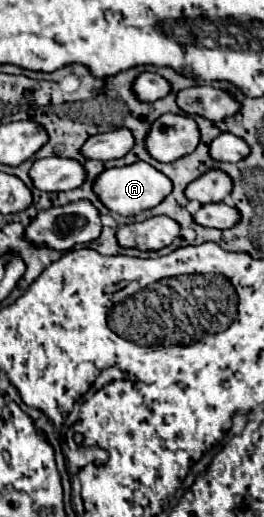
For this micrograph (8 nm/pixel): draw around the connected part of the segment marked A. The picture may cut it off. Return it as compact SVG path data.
M135 162L135 164L123 166L123 168L109 168L95 182L95 192L99 194L101 202L109 210L113 210L121 216L135 216L147 208L157 206L171 190L173 190L173 182L163 172L159 172L157 168L153 168L147 162Z

